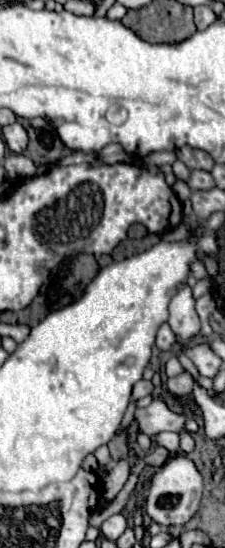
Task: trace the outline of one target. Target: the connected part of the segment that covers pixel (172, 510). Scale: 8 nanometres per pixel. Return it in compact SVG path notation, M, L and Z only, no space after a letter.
M177 455L171 463L167 463L163 467L163 471L155 473L153 481L151 481L151 489L147 495L147 503L145 503L145 511L147 515L163 525L163 527L179 527L185 525L193 519L193 515L197 513L199 505L201 505L201 497L203 497L203 477L197 471L197 467L193 465L193 461L189 457Z

